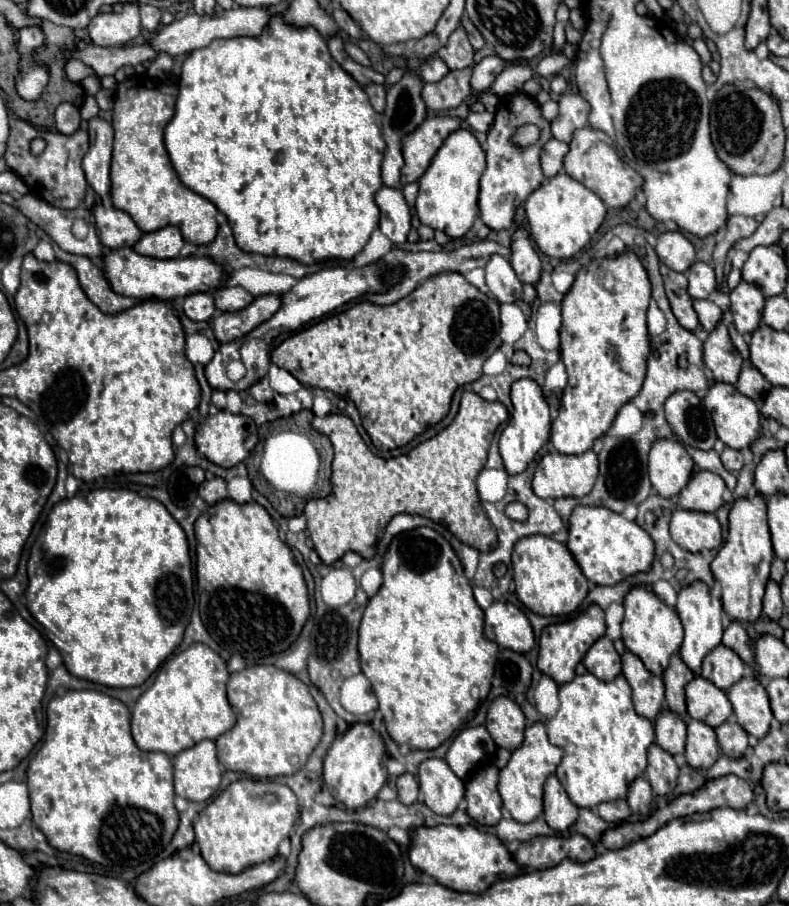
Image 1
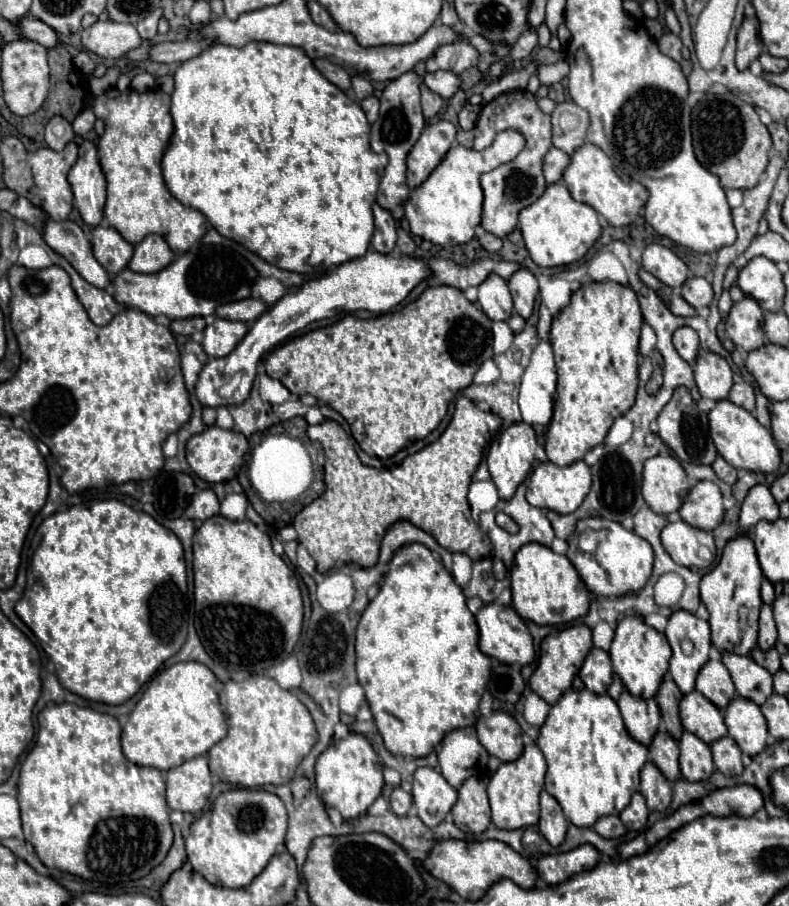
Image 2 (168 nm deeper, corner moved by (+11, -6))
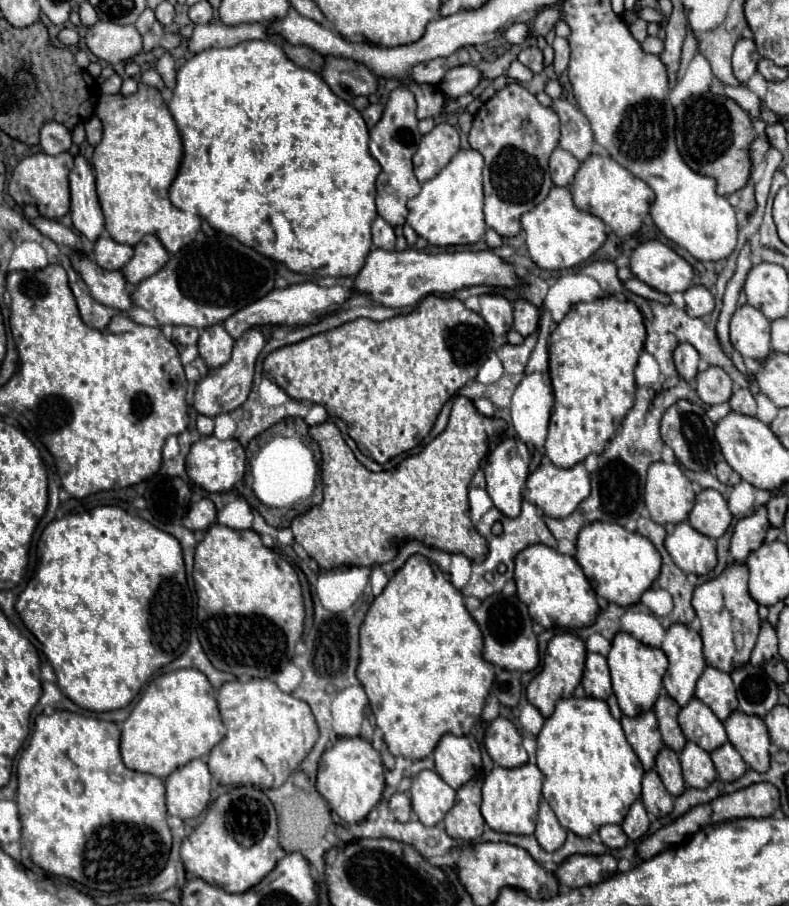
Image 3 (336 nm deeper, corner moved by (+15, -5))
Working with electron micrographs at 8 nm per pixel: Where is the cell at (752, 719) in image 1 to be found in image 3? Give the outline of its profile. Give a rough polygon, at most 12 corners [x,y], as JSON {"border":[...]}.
{"border":[[735,710],[729,742],[757,772],[769,768],[763,718]]}

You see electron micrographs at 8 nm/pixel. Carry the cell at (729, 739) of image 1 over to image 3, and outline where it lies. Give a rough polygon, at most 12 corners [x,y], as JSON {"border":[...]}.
{"border":[[731,742],[713,750],[715,770],[723,782],[741,778],[747,764]]}

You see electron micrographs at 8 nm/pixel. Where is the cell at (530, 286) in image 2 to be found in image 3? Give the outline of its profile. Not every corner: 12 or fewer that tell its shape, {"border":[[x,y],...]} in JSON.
{"border":[[529,300],[513,302],[513,328],[519,334],[537,330],[539,310]]}

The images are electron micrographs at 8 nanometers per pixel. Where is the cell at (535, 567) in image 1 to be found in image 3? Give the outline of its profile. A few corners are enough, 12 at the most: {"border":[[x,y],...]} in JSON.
{"border":[[533,544],[517,596],[543,628],[583,628],[599,604],[573,556]]}

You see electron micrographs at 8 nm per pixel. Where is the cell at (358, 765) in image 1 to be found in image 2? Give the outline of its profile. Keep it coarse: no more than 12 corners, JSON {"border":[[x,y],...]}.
{"border":[[351,733],[315,763],[317,793],[345,821],[383,791],[383,763]]}

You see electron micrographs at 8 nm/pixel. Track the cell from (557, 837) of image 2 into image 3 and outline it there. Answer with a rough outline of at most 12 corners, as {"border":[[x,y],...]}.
{"border":[[547,800],[539,802],[535,838],[553,852],[565,842],[557,822]]}

